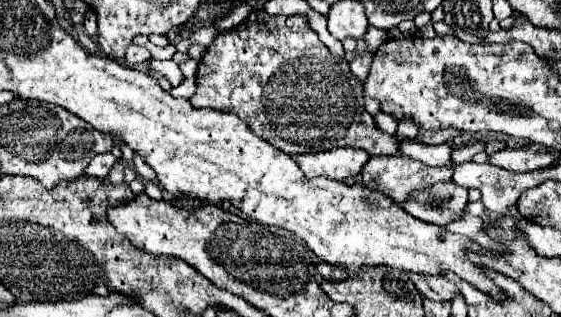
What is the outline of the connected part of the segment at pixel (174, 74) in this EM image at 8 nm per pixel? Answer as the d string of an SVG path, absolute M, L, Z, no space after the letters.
M150 59L150 61L146 61L146 65L148 65L148 69L150 71L158 71L160 75L164 75L170 83L172 83L172 87L176 87L176 85L180 85L182 83L182 73L180 73L180 67L170 59L170 61L158 61L158 59Z

